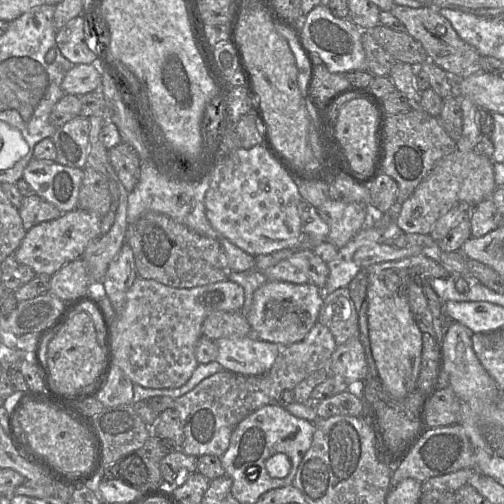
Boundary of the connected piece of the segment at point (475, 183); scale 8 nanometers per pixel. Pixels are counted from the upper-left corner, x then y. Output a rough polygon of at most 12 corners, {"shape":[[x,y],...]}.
{"shape":[[456,149],[401,205],[407,234],[430,234],[453,206],[496,187],[492,159]]}

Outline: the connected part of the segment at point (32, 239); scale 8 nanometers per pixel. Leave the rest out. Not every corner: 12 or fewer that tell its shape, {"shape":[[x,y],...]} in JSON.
{"shape":[[76,208],[26,232],[18,262],[52,276],[81,258],[101,216]]}

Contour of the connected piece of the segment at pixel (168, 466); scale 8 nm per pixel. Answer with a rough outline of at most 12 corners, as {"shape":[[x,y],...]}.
{"shape":[[174,449],[161,460],[163,481],[174,491],[197,471],[197,457]]}

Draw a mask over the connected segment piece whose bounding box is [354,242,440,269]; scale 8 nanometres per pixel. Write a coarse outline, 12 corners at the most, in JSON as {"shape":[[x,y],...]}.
{"shape":[[387,244],[367,245],[355,252],[361,269],[420,254],[439,262],[440,249]]}

